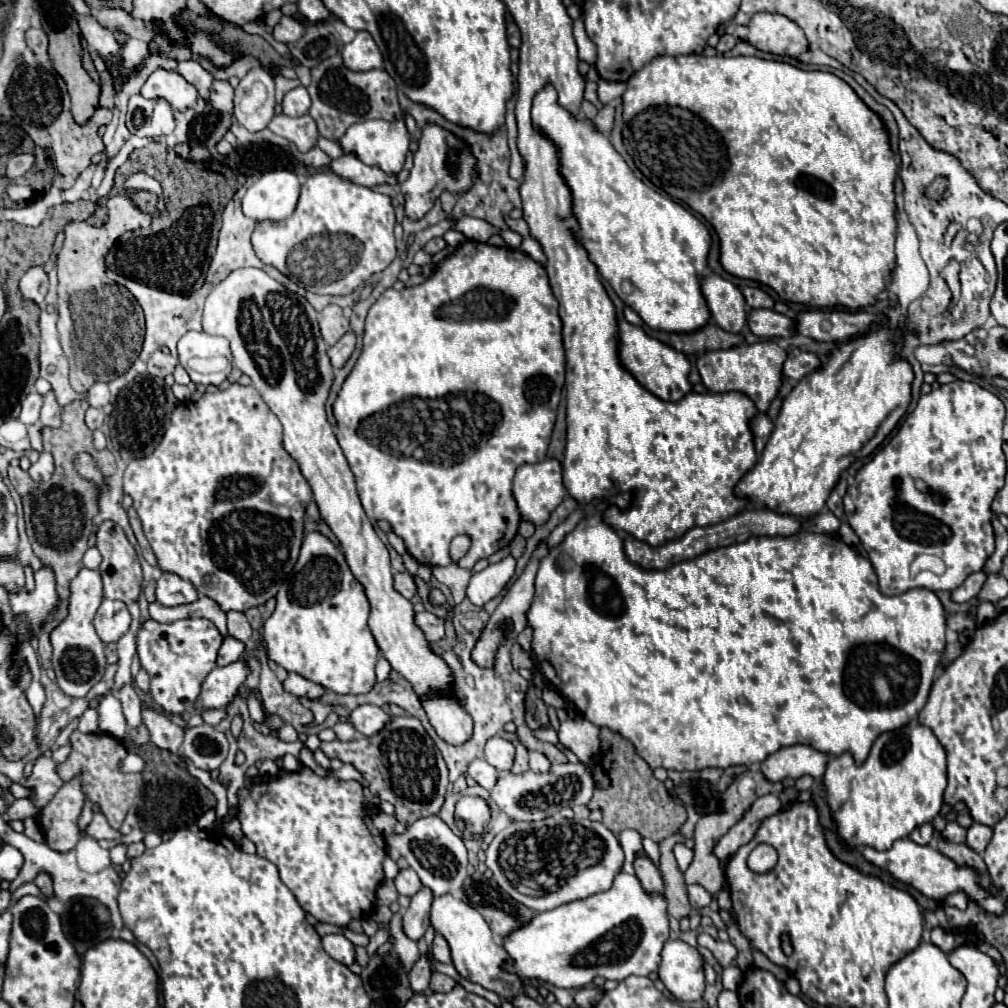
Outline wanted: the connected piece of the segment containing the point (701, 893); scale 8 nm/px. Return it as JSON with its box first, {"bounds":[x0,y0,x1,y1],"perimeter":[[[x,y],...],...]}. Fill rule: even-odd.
{"bounds":[686,884,712,908],"perimeter":[[[700,884],[686,886],[686,894],[688,894],[692,908],[704,908],[704,906],[710,906],[710,902],[712,902],[712,894],[708,890],[704,890]]]}

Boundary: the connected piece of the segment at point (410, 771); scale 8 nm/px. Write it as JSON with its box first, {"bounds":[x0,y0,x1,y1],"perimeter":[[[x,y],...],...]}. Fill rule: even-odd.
{"bounds":[320,718,448,826],"perimeter":[[[390,718],[388,726],[384,726],[384,730],[374,736],[362,736],[350,742],[322,742],[320,750],[330,760],[338,758],[344,764],[352,764],[364,776],[374,796],[394,804],[394,816],[400,824],[412,826],[412,822],[416,822],[418,818],[436,816],[444,804],[448,768],[440,750],[436,748],[434,740],[428,736],[418,718]]]}

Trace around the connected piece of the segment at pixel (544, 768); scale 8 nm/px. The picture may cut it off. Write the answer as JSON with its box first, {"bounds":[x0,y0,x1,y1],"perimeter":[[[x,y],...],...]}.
{"bounds":[530,752,550,772],"perimeter":[[[530,752],[530,770],[532,772],[548,772],[550,760],[540,752]]]}

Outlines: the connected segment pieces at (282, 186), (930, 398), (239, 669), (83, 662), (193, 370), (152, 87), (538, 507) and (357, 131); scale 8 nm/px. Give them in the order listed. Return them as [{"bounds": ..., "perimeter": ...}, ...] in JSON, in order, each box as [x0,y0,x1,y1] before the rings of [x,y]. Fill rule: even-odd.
[{"bounds":[242,170,300,220],"perimeter":[[[272,170],[262,174],[242,198],[242,212],[256,220],[284,220],[298,202],[300,180],[290,170]]]},{"bounds":[844,380,1006,594],"perimeter":[[[966,380],[942,384],[930,394],[920,396],[916,410],[906,418],[890,444],[856,474],[854,484],[844,496],[846,520],[870,556],[882,594],[902,594],[916,587],[950,592],[958,588],[968,574],[982,570],[986,558],[994,552],[990,504],[996,492],[1004,486],[1006,476],[1002,426],[1004,404],[996,394]],[[916,554],[940,554],[948,564],[946,572],[923,571],[910,578],[910,562]]]},{"bounds":[198,660,248,710],"perimeter":[[[242,660],[222,668],[214,668],[202,682],[198,704],[204,710],[226,708],[238,694],[238,688],[244,684],[246,676],[248,676],[248,666]]]},{"bounds":[50,568,106,698],"perimeter":[[[82,568],[78,576],[70,584],[70,604],[68,604],[68,616],[66,620],[52,632],[50,642],[54,648],[52,654],[52,668],[56,672],[58,686],[74,698],[84,698],[88,690],[102,680],[106,670],[106,656],[104,656],[104,642],[94,630],[92,618],[104,598],[102,594],[102,578],[98,570]]]},{"bounds":[178,332,232,386],"perimeter":[[[186,332],[178,340],[178,358],[194,384],[222,386],[232,370],[230,342],[206,332]]]},{"bounds":[140,68,196,110],"perimeter":[[[156,68],[144,82],[140,94],[144,98],[166,98],[174,110],[186,110],[196,102],[196,88],[184,80],[176,70]]]},{"bounds":[514,458,566,524],"perimeter":[[[556,458],[524,464],[516,470],[514,498],[524,520],[544,524],[564,496],[566,488],[562,482],[562,466]]]},{"bounds":[338,120,410,174],"perimeter":[[[364,120],[364,122],[356,122],[352,124],[340,138],[338,144],[342,146],[342,150],[346,154],[354,154],[356,158],[360,158],[364,164],[368,166],[378,166],[380,170],[388,172],[388,174],[398,174],[404,166],[404,158],[410,146],[410,136],[406,130],[404,120],[396,120],[396,122],[384,122],[384,120]]]}]

